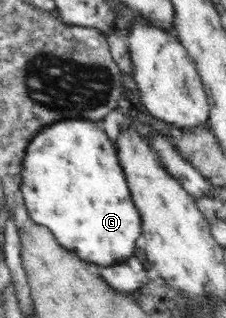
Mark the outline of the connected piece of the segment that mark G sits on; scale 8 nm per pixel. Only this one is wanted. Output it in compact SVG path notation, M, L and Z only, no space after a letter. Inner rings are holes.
M76 118L61 120L39 130L39 134L29 141L23 155L20 197L33 222L51 229L63 248L88 263L113 266L135 256L135 241L142 233L142 220L126 183L116 146L99 125Z

